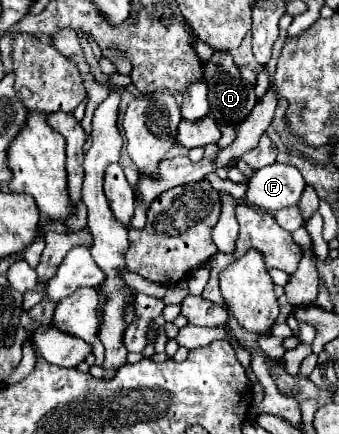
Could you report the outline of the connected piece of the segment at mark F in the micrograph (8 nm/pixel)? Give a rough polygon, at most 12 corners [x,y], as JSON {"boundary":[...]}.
{"boundary":[[294,165],[256,171],[246,197],[262,209],[298,205],[306,183]]}

